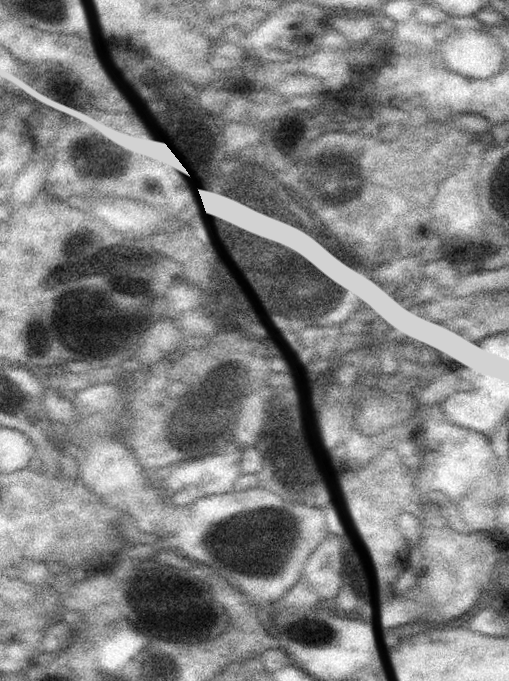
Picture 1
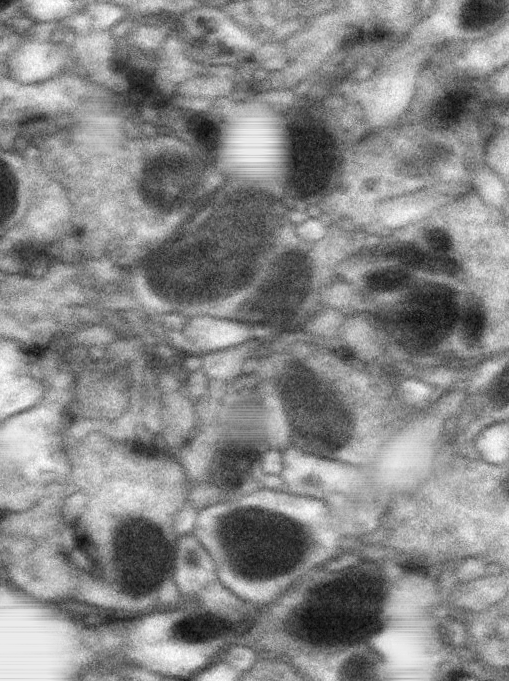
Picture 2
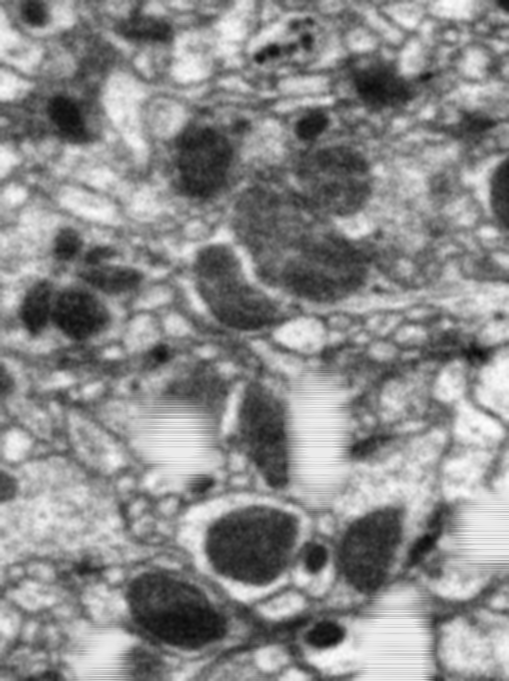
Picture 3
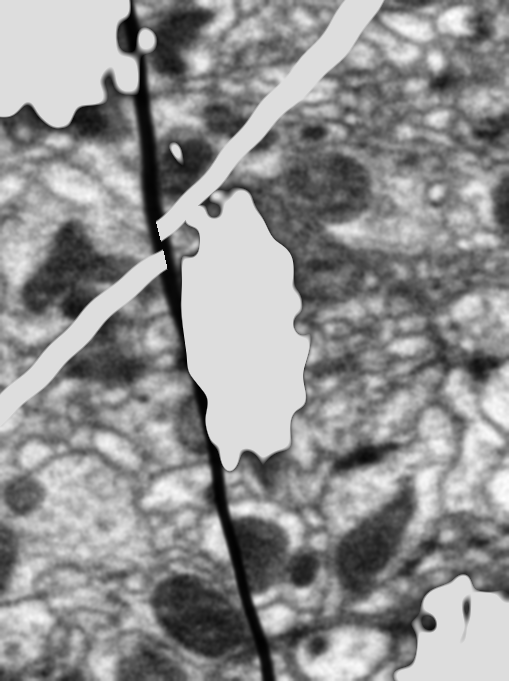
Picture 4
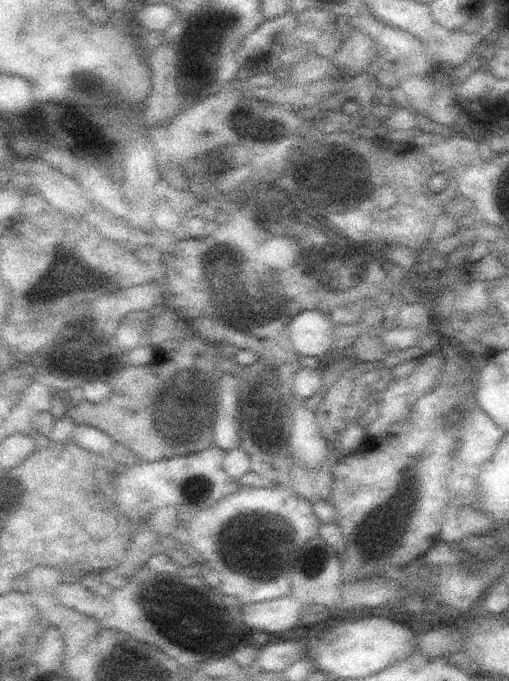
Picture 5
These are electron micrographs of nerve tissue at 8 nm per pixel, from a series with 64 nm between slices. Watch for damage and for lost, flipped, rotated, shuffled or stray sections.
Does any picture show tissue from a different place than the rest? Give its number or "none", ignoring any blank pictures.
none

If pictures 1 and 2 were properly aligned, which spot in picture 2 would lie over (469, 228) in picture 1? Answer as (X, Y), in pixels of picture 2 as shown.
(34, 232)

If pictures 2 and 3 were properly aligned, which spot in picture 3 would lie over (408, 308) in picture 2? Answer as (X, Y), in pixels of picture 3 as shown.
(100, 308)

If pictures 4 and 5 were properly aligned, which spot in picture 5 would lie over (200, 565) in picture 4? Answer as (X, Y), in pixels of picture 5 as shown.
(181, 561)

